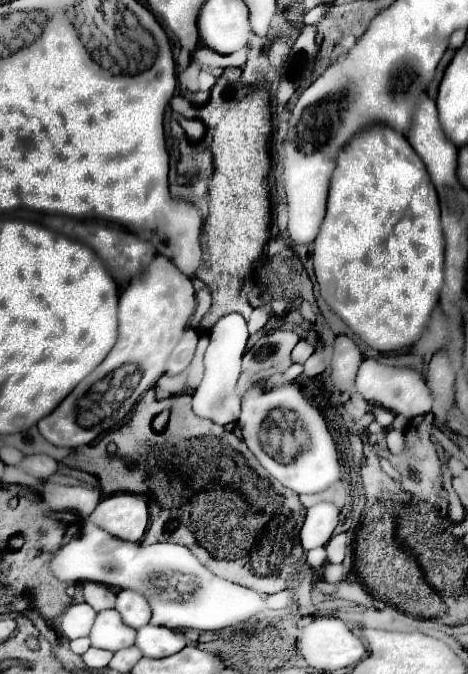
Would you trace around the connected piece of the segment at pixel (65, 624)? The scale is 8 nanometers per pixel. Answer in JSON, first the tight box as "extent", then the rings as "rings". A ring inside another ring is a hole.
{"extent":[52,604,96,640],"rings":[[[72,604],[64,610],[64,614],[60,614],[52,626],[64,634],[66,638],[74,640],[74,638],[80,638],[80,636],[88,636],[90,634],[90,628],[94,624],[94,618],[96,618],[96,612],[92,610],[92,606],[88,604]],[[60,622],[62,622],[62,628],[60,628]]]}

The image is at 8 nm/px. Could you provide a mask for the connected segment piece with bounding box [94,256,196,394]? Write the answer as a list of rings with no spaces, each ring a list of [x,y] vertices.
[[[156,256],[146,274],[142,278],[132,280],[120,294],[118,340],[110,350],[108,358],[112,360],[112,368],[108,364],[106,370],[106,364],[100,364],[94,372],[110,372],[116,366],[120,368],[122,364],[136,364],[142,370],[142,380],[138,390],[142,390],[144,394],[164,374],[164,364],[172,348],[188,328],[190,316],[194,314],[194,306],[196,300],[190,278],[184,276],[166,256]]]

